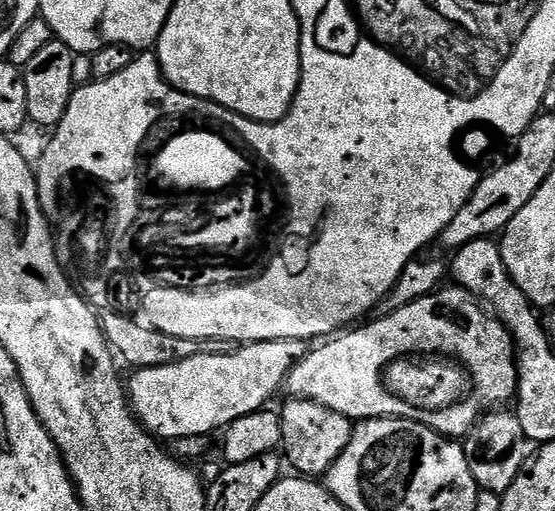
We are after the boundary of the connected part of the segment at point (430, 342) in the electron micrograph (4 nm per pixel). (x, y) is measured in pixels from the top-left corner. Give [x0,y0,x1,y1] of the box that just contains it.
[285,286,519,421]

